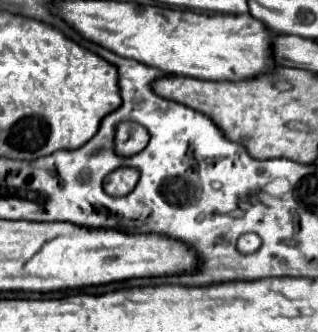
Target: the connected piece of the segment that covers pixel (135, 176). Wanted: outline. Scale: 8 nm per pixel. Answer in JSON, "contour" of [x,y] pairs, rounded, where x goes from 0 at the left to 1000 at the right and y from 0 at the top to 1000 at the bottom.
{"contour":[[[387,500],[330,536],[324,566],[343,590],[393,590],[431,560],[431,548],[437,548],[437,512]]]}

